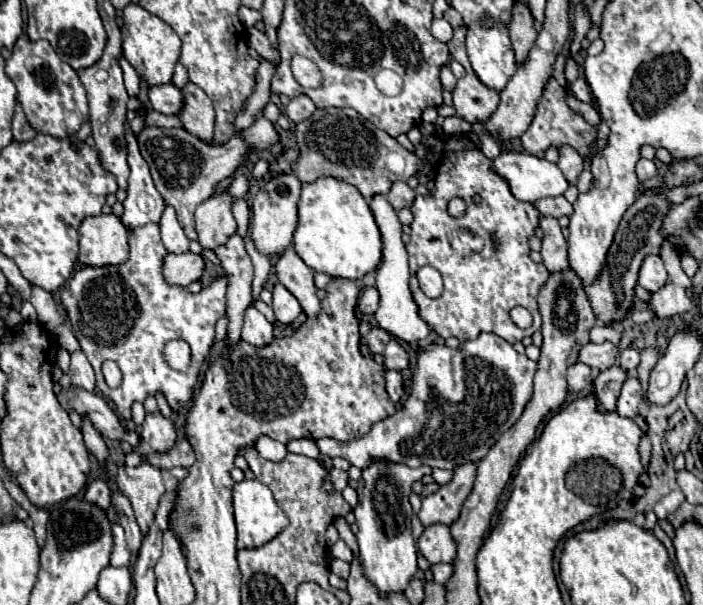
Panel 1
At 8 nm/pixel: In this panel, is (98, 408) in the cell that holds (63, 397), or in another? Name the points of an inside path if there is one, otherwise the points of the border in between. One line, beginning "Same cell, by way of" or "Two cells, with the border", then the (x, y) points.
Same cell, by way of (73, 395)

